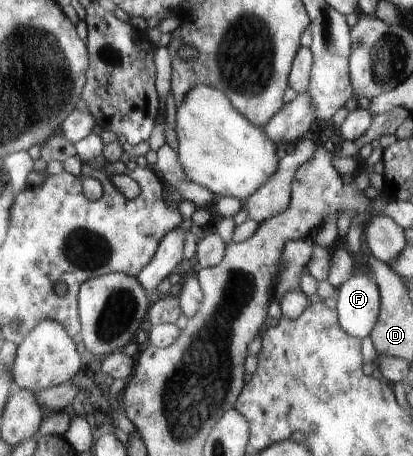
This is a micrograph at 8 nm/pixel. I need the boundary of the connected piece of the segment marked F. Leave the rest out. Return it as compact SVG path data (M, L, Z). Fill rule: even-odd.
M355 272L336 291L341 327L363 339L370 335L380 314L379 288L365 274Z

